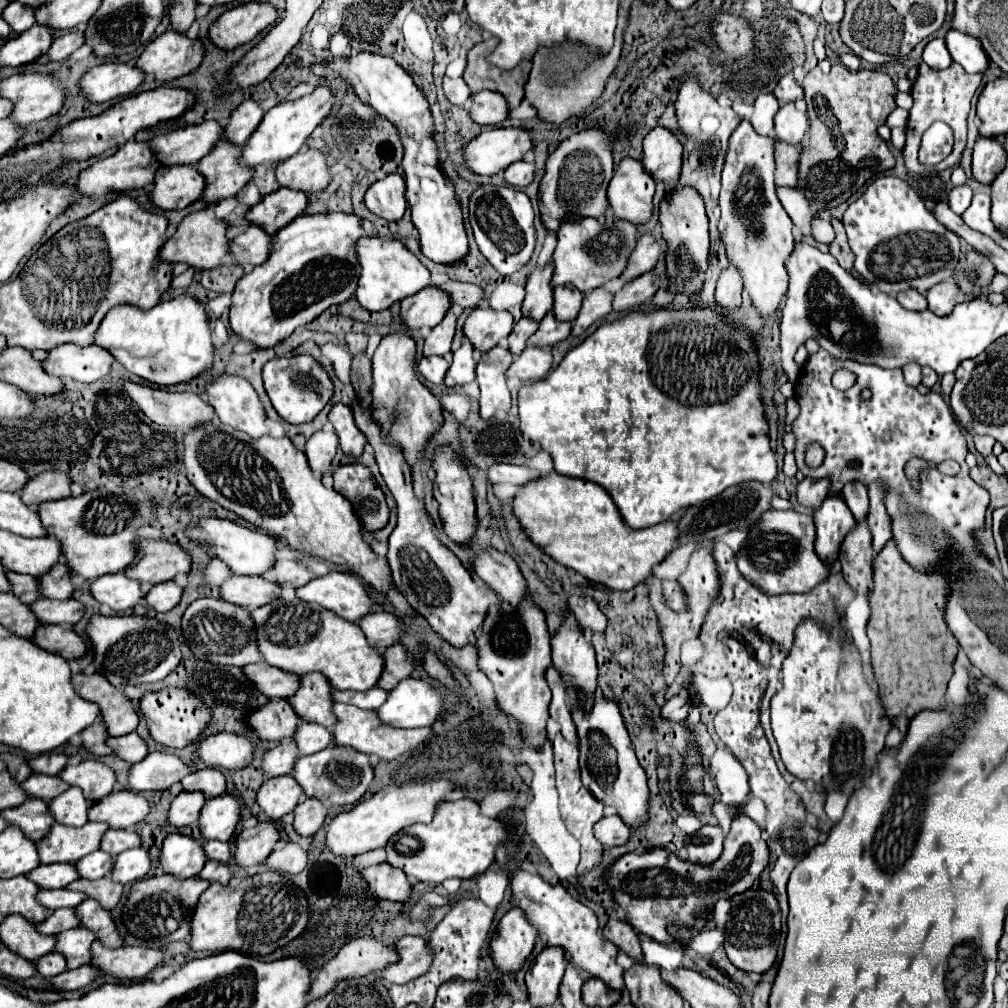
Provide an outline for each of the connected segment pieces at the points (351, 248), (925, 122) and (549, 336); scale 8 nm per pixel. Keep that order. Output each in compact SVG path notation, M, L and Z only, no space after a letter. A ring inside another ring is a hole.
M342 212L298 216L284 226L272 238L268 260L254 266L236 284L230 306L234 334L252 340L258 348L272 348L288 338L296 326L304 326L330 306L352 298L358 286L356 242L366 234L374 236L374 232L364 230L356 214Z
M920 64L920 74L912 86L912 98L914 98L914 106L910 108L910 118L908 118L908 126L906 126L906 146L902 150L904 154L904 162L910 174L920 174L920 172L932 172L932 170L946 170L952 168L960 162L962 158L962 150L966 146L966 116L970 112L970 100L974 96L974 92L978 90L982 82L982 74L968 74L960 64L952 64L946 70L934 70L926 64ZM934 120L942 120L946 122L952 132L954 132L954 148L950 152L950 156L946 160L942 160L936 166L926 166L918 162L918 148L920 148L920 138L922 134L928 130L928 126Z
M548 312L544 316L544 320L540 322L536 334L530 336L528 344L530 346L540 346L540 348L550 348L550 346L558 344L560 340L568 338L570 336L570 330L572 330L572 324L570 322L558 322L554 318L554 314Z

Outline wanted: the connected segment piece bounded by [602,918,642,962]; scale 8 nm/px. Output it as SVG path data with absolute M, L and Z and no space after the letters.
M610 918L606 928L602 930L602 936L604 936L604 940L616 944L630 958L634 958L638 962L642 960L642 948L640 948L640 942L638 942L638 934L634 932L634 928L628 922Z

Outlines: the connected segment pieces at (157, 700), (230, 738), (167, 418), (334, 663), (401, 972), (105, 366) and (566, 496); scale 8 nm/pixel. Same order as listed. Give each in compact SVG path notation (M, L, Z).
M166 688L160 692L148 692L140 698L140 712L146 718L150 736L154 742L168 746L168 748L184 748L186 744L194 742L200 732L210 722L210 708L204 706L200 696L192 696L188 690L182 688Z
M214 734L200 742L198 750L192 754L192 762L204 762L210 768L240 770L252 760L254 746L248 736L238 734Z
M128 382L126 394L156 424L194 430L198 424L206 424L214 418L214 408L192 392L166 392Z
M280 596L278 600L250 610L256 624L258 652L262 658L284 672L306 674L320 672L336 690L370 690L382 674L384 658L368 646L362 630L348 620L340 620L334 612L318 604L308 604L296 596Z
M402 936L394 944L398 952L398 964L390 964L390 968L384 968L382 972L376 972L378 978L394 982L394 984L406 984L418 976L422 976L430 962L430 946L424 938L420 936Z
M62 344L48 352L48 360L42 362L44 370L52 376L72 378L78 382L96 382L110 374L114 356L102 346L78 346Z
M556 472L524 484L514 494L512 512L536 548L554 562L610 590L630 590L642 584L652 574L652 566L676 548L678 538L676 522L670 520L646 530L628 528L606 490L594 482Z

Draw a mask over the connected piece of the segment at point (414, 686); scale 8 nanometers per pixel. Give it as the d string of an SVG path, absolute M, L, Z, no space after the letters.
M406 678L388 692L388 700L376 710L380 720L392 728L432 726L440 718L446 688L430 678Z

